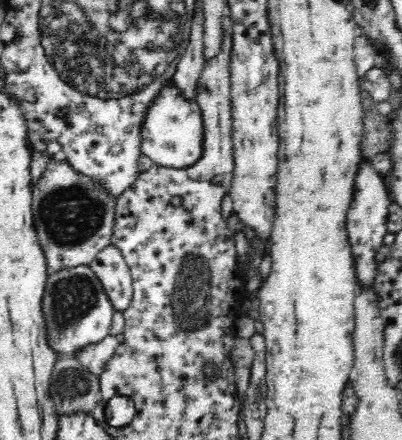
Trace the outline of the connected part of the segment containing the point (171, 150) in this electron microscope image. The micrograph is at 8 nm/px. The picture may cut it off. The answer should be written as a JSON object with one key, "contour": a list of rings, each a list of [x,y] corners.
{"contour":[[[172,80],[166,83],[146,110],[140,130],[141,149],[153,163],[178,168],[190,166],[202,154],[202,113],[194,98],[182,94]]]}

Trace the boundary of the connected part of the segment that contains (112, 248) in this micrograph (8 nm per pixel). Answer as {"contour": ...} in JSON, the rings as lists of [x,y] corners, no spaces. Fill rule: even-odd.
{"contour":[[[114,244],[106,246],[89,267],[101,280],[115,311],[124,313],[131,302],[132,277],[130,267],[120,249]]]}

